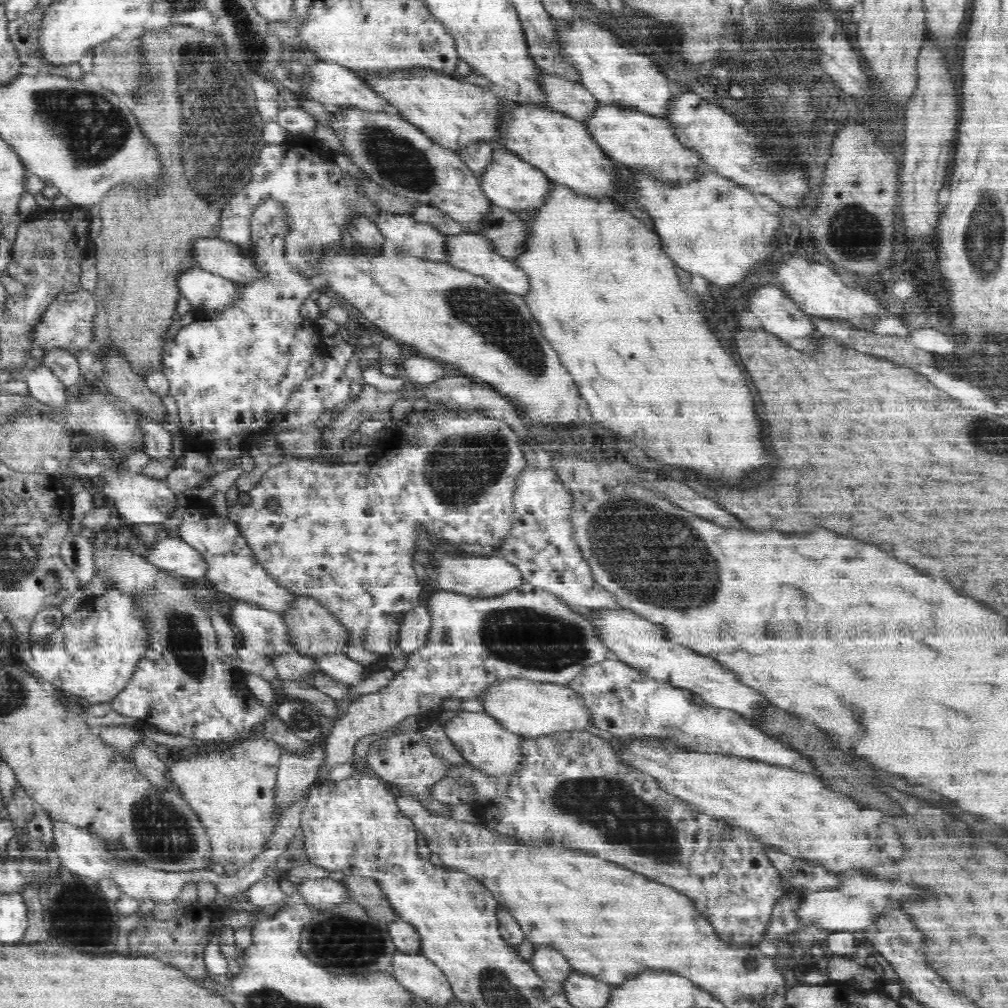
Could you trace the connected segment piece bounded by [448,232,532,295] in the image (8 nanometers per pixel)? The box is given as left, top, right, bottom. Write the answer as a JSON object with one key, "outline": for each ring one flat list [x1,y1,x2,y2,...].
{"outline":[[462,232,460,235,449,236,450,260,456,267,466,269,476,275,485,276,486,279,496,283,508,292,519,295,528,294,532,290,529,272,513,258,502,256,498,253,491,241,483,234]]}

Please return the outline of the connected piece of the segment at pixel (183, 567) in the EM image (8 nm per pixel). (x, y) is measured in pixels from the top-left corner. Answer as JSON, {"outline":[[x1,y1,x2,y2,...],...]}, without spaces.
{"outline":[[166,537,158,541,148,552,148,562,160,570,172,572,178,578,205,576,208,572,208,557,198,551,184,537]]}

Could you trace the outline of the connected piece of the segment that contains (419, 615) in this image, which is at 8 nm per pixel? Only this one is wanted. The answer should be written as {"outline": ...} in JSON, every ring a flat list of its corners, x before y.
{"outline":[[426,605,417,606,408,612,401,628,402,651,410,654,425,648,428,644,430,628,432,628,432,615,430,615,430,609]]}

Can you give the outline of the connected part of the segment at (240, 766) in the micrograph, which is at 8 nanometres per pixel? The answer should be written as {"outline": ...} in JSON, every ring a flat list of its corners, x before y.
{"outline":[[248,734,222,750,214,750,210,754,197,754,180,760,172,766,174,780,184,790,188,802,194,810,200,812,202,821,206,825,212,845,212,860,214,864,222,867,228,863,234,863,239,868,250,864,258,854,266,850,266,844,270,836,274,834,279,818,281,817,282,805,278,803,278,772,281,766,282,747,272,737,260,735,248,737]]}

